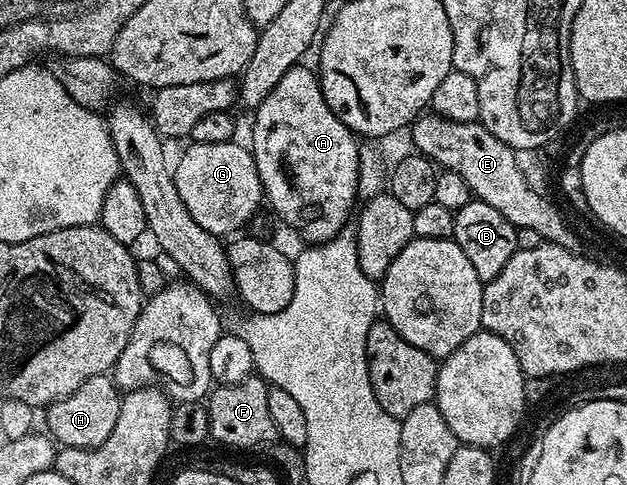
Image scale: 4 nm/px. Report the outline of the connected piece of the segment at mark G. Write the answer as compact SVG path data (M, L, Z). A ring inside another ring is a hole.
M238 142L227 144L195 144L190 143L189 149L178 158L173 168L173 181L179 190L179 198L183 198L183 206L191 210L191 218L203 226L212 236L225 238L228 232L236 230L240 224L245 224L257 212L257 207L263 204L261 179L259 170L253 161L252 151Z

